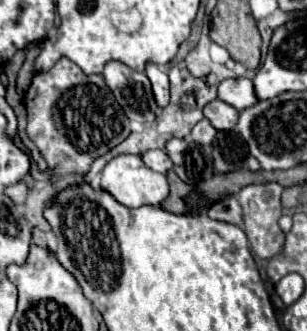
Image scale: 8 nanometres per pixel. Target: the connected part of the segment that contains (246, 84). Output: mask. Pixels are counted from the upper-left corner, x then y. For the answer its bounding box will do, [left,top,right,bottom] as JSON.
[217,78,257,110]

